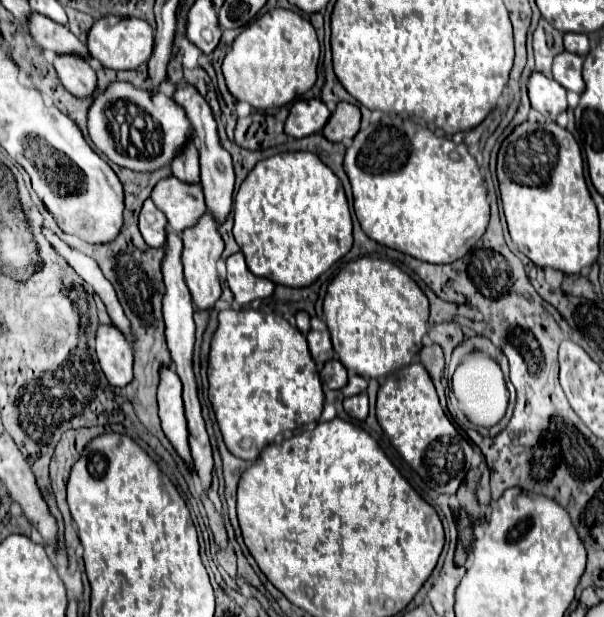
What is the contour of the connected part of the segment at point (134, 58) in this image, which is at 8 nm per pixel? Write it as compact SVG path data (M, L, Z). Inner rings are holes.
M104 16L94 22L88 32L86 48L94 60L98 60L104 68L112 70L134 70L144 64L152 54L152 28L148 22L140 18L120 18L120 16Z

